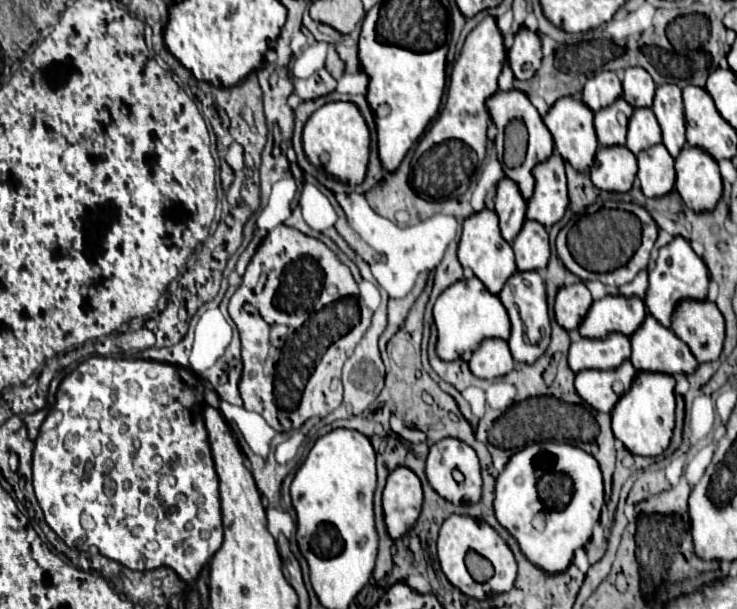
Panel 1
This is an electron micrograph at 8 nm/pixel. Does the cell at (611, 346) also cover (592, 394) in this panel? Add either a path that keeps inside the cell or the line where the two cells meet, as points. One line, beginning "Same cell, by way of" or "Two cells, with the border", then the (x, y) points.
Two cells, with the border (575, 374), (580, 373), (580, 371), (587, 371), (588, 369), (612, 371), (612, 369), (620, 367), (624, 361), (630, 360)

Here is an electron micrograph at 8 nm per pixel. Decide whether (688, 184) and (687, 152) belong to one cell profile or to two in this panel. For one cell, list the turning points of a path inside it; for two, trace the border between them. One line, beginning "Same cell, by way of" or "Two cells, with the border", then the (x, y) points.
Same cell, by way of (690, 168)

